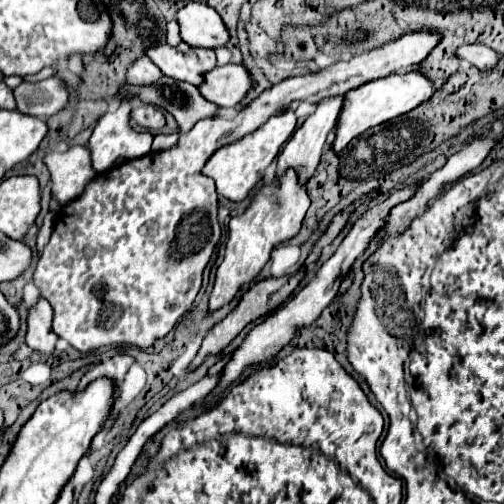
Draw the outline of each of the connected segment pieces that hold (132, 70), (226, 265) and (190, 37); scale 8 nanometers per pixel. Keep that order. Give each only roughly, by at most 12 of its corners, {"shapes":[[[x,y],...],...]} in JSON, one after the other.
{"shapes":[[[149,57],[135,59],[127,83],[151,85],[161,71]],[[291,169],[229,221],[209,311],[299,233],[307,189]],[[191,1],[177,11],[179,33],[191,47],[229,41],[219,13]]]}

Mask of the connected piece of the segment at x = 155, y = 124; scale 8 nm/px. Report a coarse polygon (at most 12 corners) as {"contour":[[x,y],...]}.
{"contour":[[137,105],[131,119],[145,129],[161,129],[165,117],[151,105]]}

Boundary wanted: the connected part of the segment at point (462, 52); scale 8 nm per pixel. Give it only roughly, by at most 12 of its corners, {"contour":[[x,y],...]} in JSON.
{"contour":[[481,43],[459,47],[457,57],[477,69],[491,69],[499,61]]}

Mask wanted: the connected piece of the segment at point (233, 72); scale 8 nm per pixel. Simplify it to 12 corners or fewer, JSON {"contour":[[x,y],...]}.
{"contour":[[243,65],[215,67],[199,85],[217,107],[235,107],[251,87]]}

